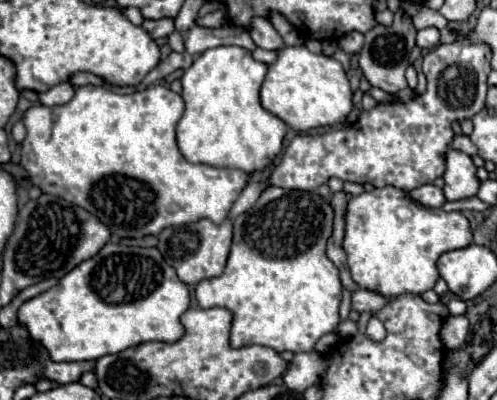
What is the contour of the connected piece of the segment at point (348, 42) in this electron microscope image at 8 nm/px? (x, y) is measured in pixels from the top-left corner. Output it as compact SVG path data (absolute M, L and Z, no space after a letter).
M351 32L351 34L347 34L339 40L339 46L347 54L357 54L363 46L363 34L361 32Z

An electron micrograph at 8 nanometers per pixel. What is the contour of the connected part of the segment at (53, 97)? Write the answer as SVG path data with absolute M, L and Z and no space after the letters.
M69 82L57 84L53 88L49 88L47 92L39 94L39 102L45 106L57 106L57 104L67 104L75 94L75 88Z

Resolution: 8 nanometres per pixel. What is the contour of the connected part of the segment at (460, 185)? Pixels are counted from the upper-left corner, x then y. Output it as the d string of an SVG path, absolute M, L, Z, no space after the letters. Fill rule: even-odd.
M457 150L447 152L447 168L445 168L445 186L443 194L447 200L465 200L479 192L479 178L477 178L477 166L473 160Z

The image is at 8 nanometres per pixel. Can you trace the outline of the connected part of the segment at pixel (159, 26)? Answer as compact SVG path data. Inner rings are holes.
M163 18L163 20L145 20L143 22L145 32L149 32L149 36L153 40L157 38L165 38L173 32L173 20L171 18Z

